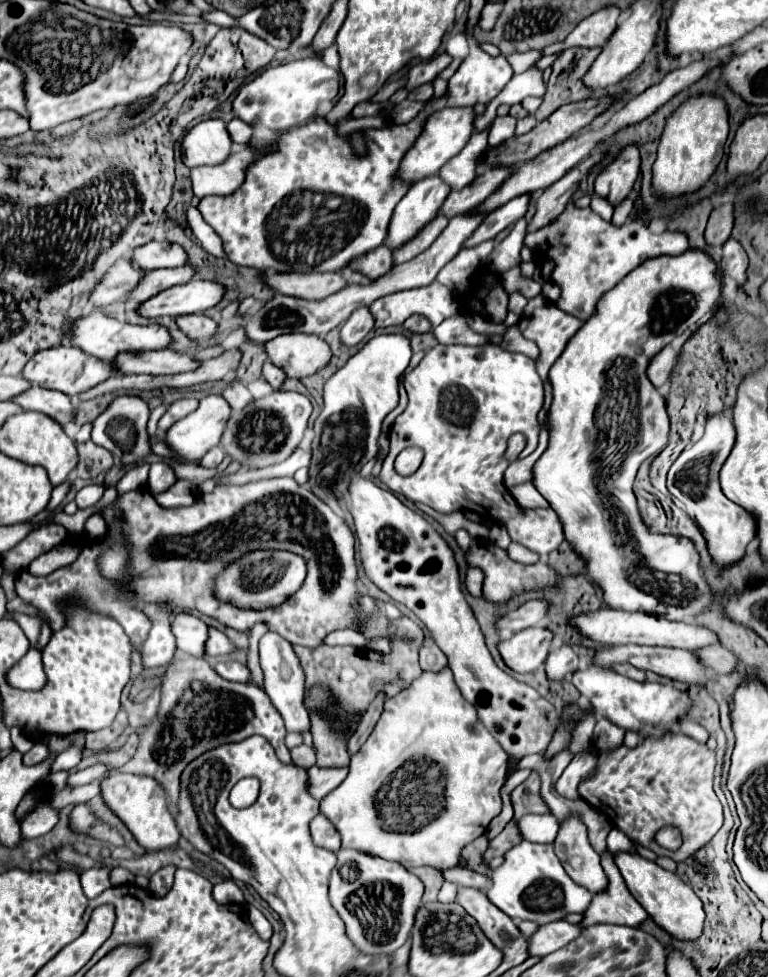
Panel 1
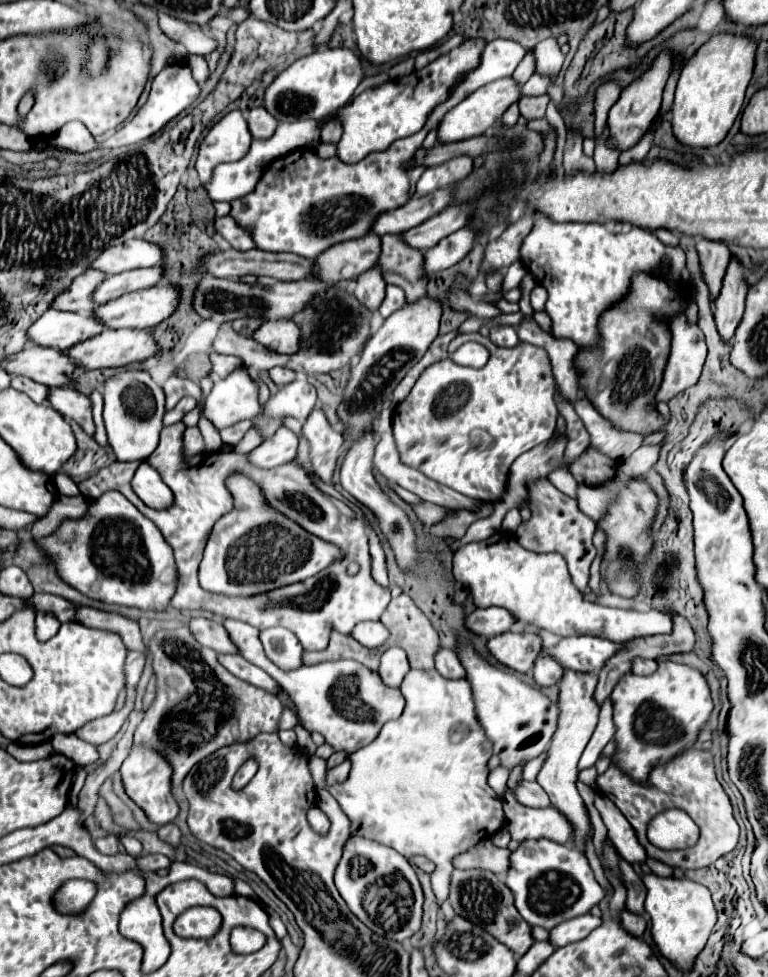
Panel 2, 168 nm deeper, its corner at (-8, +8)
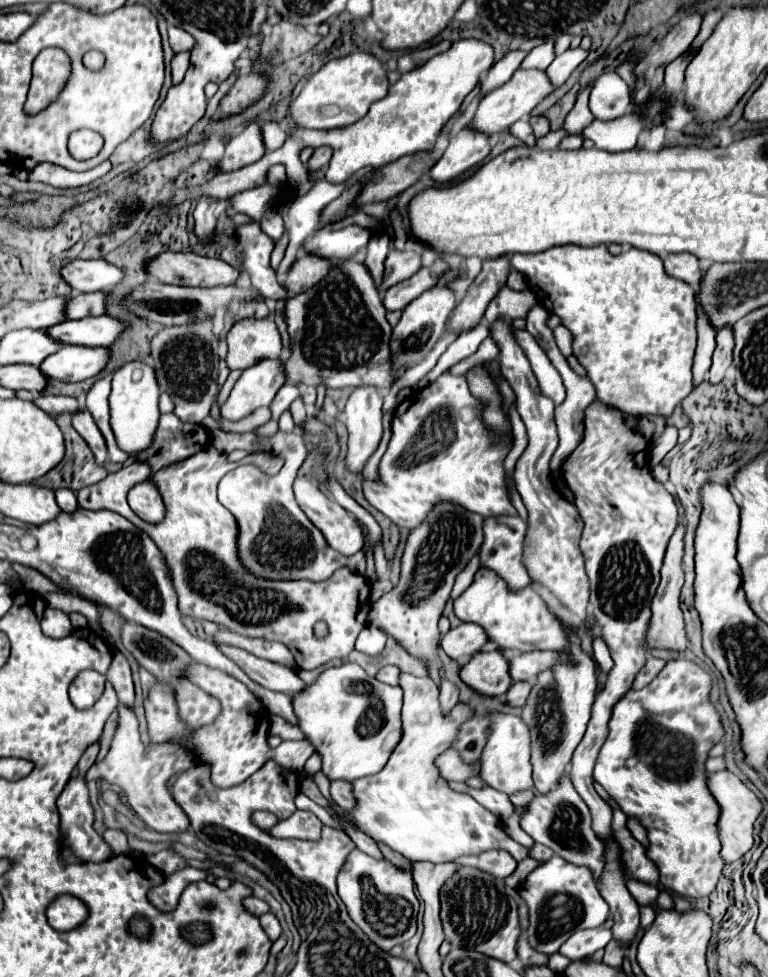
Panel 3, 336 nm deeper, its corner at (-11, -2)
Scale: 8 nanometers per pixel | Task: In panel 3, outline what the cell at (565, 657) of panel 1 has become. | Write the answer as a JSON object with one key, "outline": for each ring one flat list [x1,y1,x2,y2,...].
{"outline":[[515,682,511,690,505,694,505,700,509,706,525,706,525,700,529,698,529,682]]}

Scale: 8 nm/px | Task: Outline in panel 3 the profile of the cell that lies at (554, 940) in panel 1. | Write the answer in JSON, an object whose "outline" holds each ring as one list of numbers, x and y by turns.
{"outline":[[599,926,599,928,591,928,591,930,579,930,575,932,569,940,565,940,565,944,559,948,559,952,563,956,567,956,569,960,581,960,601,948,607,946,607,942,611,940,611,930]]}

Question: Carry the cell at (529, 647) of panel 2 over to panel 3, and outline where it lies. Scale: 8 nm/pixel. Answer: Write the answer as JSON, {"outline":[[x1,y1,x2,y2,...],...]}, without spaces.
{"outline":[[501,650,475,654,461,668,461,678,479,694,495,698,503,696,513,684,509,676,509,660,503,656]]}

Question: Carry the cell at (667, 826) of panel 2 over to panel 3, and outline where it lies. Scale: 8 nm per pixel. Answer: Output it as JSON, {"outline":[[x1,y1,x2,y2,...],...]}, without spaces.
{"outline":[[671,660,665,664,665,668,659,672,659,676,649,684,645,686,643,690,629,690,615,706,613,706,613,714,611,714,611,720,609,720,609,736,599,752,599,760,597,760,597,766,595,766,595,780,607,790,607,794,611,798,615,798,615,802,621,806,621,810,627,814,627,816,635,816,635,818,641,818,641,824,647,828,649,832,649,848,647,848,647,856,657,864,659,872,661,872,661,884,667,888,667,890,673,890,681,896,689,896,689,898,701,898,701,896,707,896,715,890,715,884,721,876,721,870,723,870,723,860,719,856,719,850,721,850,721,844,719,844,719,838,717,838,717,828,715,828,715,822,717,822,717,804,715,800,711,798,707,786,705,786,705,768,703,768,703,762,707,760,707,750,719,742,721,734,723,734,723,726,721,726,721,720,719,720,719,714,717,710,713,708,711,700,709,700,709,692,711,692,711,676,697,664,689,662,689,660]]}

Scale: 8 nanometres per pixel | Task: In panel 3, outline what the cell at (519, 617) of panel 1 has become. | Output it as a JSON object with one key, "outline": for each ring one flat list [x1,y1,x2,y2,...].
{"outline":[[463,622,457,628,451,628,443,636,441,646,453,660,465,664,471,656,475,656,485,646,485,642,489,642,489,636,485,636,479,624]]}

